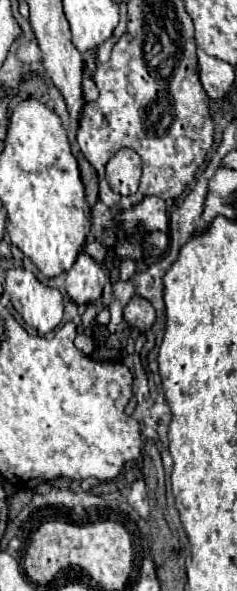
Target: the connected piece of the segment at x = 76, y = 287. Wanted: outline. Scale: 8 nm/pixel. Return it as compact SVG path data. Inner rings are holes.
M85 251L79 253L75 265L67 273L67 293L77 305L87 305L93 303L95 299L101 297L103 285L105 285L105 271L101 265L87 255Z

